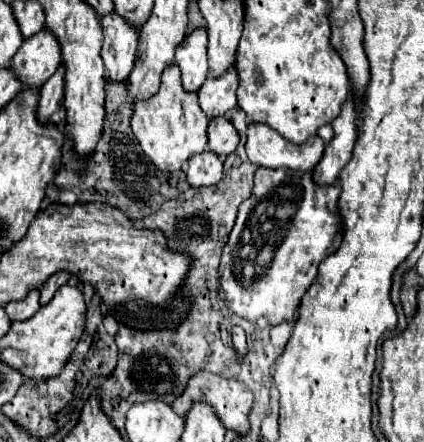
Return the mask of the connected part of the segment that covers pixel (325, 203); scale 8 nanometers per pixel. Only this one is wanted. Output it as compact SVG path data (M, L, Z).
M349 93L339 117L331 123L335 135L325 145L325 153L313 171L303 173L283 167L259 167L255 171L253 193L239 205L237 221L223 247L219 265L221 291L231 313L249 321L265 317L271 325L291 321L301 297L317 275L317 265L339 249L343 241L343 225L337 207L341 189L335 181L351 159L357 139L355 111L355 97Z

